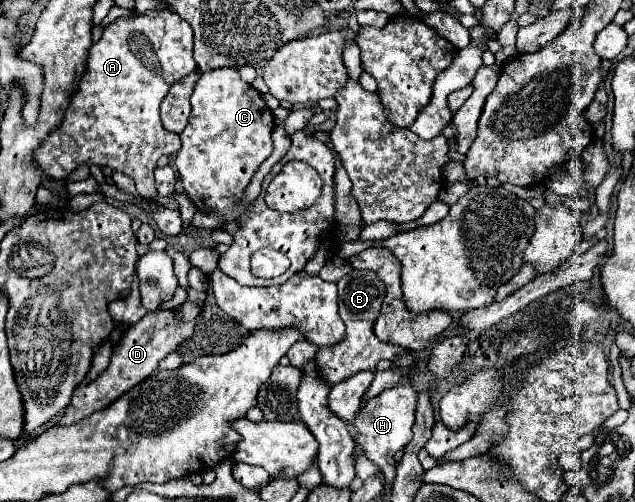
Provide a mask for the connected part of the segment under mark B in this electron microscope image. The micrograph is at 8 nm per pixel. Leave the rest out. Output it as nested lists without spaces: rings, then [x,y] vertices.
[[[353,271],[345,277],[341,277],[337,281],[337,287],[339,287],[339,315],[347,327],[347,339],[343,343],[339,343],[339,347],[319,349],[319,355],[315,357],[319,379],[323,379],[327,385],[337,385],[363,369],[375,371],[375,365],[381,359],[393,361],[407,351],[399,345],[379,343],[373,335],[373,321],[377,319],[377,315],[381,311],[381,301],[385,295],[383,283],[379,283],[379,279],[375,277],[373,271]]]

